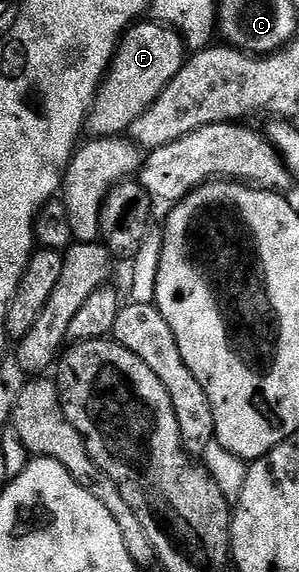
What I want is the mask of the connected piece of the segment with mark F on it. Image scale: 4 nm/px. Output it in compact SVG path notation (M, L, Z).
M153 20L135 21L130 29L123 33L118 50L114 53L113 60L110 61L110 70L105 76L102 87L98 89L94 109L90 111L90 117L86 120L85 133L90 138L117 138L125 135L132 128L132 124L136 124L136 120L140 120L140 116L144 116L144 112L152 108L160 92L164 92L164 88L172 84L176 72L180 72L180 68L185 66L187 61L186 42L177 30Z

